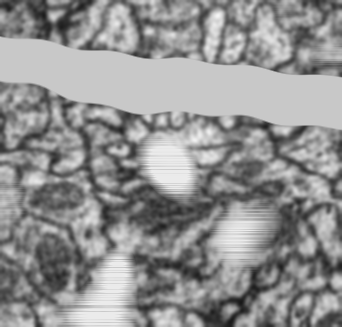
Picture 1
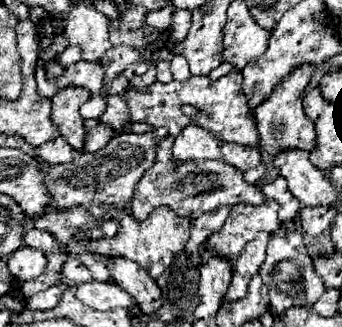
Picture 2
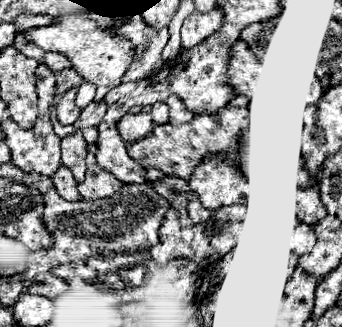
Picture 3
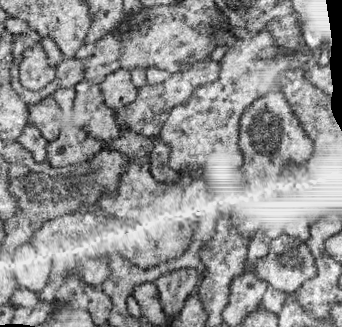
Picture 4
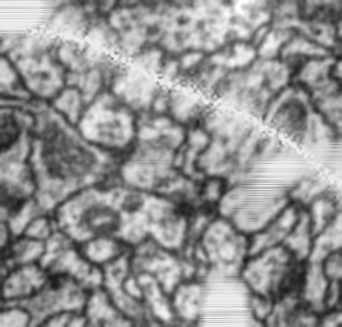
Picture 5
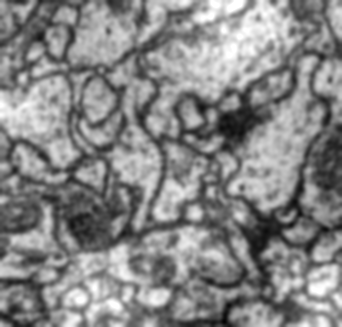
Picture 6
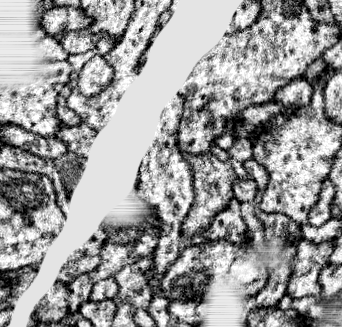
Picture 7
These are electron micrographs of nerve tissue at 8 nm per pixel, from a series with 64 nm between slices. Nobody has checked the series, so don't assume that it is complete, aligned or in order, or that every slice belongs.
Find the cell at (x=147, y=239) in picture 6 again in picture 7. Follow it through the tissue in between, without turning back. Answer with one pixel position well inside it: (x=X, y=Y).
(x=209, y=272)

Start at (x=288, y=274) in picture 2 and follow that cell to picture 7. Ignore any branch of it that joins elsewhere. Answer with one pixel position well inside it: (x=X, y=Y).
(x=335, y=281)

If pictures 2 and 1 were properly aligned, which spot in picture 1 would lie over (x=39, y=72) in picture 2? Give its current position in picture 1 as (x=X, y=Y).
(x=68, y=111)

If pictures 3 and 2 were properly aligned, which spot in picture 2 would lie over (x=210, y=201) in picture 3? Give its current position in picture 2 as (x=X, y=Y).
(x=189, y=156)

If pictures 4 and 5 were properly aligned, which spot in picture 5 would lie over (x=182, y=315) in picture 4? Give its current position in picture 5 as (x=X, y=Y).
(x=176, y=304)

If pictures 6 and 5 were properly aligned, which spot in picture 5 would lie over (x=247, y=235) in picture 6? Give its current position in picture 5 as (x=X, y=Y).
(x=200, y=211)

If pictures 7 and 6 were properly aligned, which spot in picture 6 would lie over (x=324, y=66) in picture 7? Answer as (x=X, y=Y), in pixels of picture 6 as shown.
(x=311, y=52)

